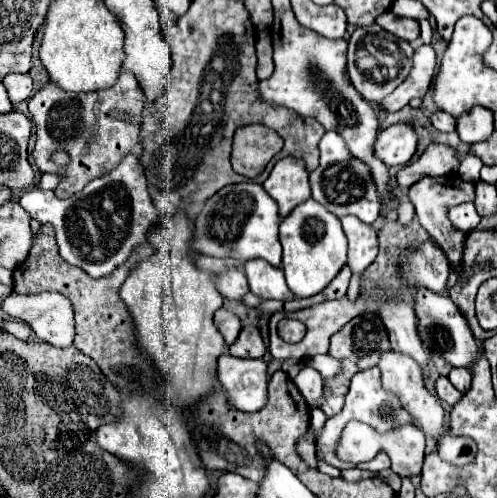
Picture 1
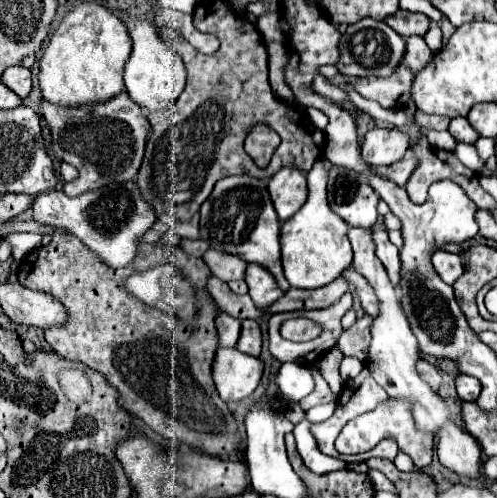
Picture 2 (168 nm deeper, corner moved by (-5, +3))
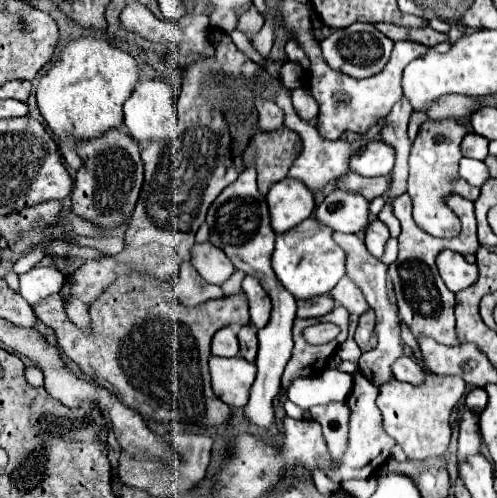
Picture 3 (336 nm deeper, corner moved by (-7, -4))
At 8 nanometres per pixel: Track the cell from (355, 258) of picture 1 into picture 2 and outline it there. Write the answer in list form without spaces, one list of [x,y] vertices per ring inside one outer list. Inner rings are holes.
[[[351,227],[349,229],[349,241],[353,245],[353,269],[357,273],[361,273],[375,289],[379,303],[381,303],[381,315],[373,321],[373,341],[369,347],[369,357],[365,361],[365,365],[371,369],[375,381],[387,391],[389,397],[397,397],[397,399],[405,399],[411,403],[411,413],[415,419],[415,425],[419,431],[425,433],[433,433],[435,441],[437,441],[437,457],[441,461],[441,465],[445,465],[447,469],[451,469],[457,475],[469,477],[469,479],[477,479],[481,475],[481,445],[477,443],[477,439],[471,433],[461,431],[461,427],[457,427],[451,417],[449,417],[449,407],[445,405],[445,401],[441,399],[439,393],[435,393],[417,373],[417,361],[421,359],[421,351],[419,351],[419,343],[399,307],[397,301],[397,293],[393,289],[393,285],[389,283],[389,277],[385,273],[385,267],[381,265],[379,257],[375,255],[375,241],[373,241],[373,231],[365,229],[365,227]]]

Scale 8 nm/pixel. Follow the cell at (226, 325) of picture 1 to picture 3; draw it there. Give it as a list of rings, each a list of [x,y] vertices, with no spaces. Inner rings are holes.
[[[231,326],[221,328],[211,342],[211,354],[213,356],[237,356],[239,352],[239,342],[237,342],[237,332]]]

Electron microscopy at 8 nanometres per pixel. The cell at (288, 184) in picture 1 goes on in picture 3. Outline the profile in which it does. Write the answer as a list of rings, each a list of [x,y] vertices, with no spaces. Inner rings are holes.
[[[283,178],[271,186],[267,206],[271,214],[271,228],[277,234],[283,234],[313,214],[315,198],[313,192],[299,180]]]

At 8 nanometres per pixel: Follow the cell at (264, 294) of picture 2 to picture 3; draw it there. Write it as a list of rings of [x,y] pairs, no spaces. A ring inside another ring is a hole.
[[[245,276],[241,288],[249,300],[249,314],[251,314],[253,326],[263,328],[269,322],[269,314],[271,314],[271,300],[267,292],[261,288],[259,280],[255,280],[253,276]]]

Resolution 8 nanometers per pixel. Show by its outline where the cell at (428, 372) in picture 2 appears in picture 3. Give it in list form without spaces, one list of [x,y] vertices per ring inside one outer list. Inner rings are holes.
[[[401,356],[395,360],[395,364],[391,366],[393,376],[401,382],[411,382],[411,384],[421,384],[425,380],[425,370],[423,366],[411,358],[411,356]]]

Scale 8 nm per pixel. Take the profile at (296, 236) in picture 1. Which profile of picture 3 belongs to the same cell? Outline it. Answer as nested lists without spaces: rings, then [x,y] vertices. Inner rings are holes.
[[[307,218],[299,226],[277,236],[271,266],[279,282],[295,298],[315,298],[329,294],[335,288],[335,284],[345,276],[343,268],[345,252],[333,242],[331,234],[333,234],[331,228],[319,224],[315,218]]]

